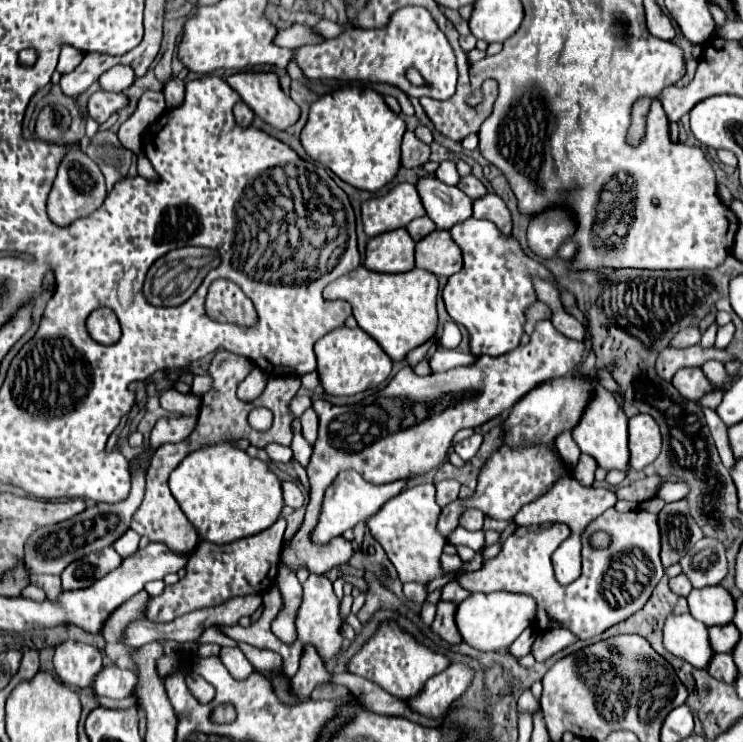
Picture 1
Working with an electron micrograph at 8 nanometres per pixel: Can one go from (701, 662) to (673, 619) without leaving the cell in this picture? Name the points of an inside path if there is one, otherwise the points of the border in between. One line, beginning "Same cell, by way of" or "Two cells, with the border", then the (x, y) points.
Same cell, by way of (682, 641)

